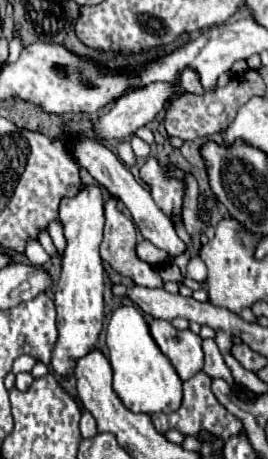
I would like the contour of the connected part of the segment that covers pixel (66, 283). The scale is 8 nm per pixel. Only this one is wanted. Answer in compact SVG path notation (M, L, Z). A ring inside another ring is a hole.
M88 185L80 195L62 199L60 221L64 225L68 247L64 251L62 275L54 293L58 339L52 349L50 365L54 375L68 379L74 373L78 359L96 349L104 323L104 267L98 253L104 227L104 201L100 189L96 185Z

